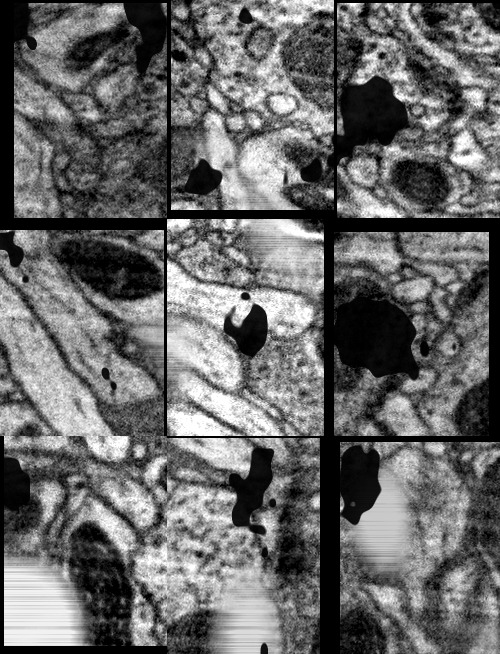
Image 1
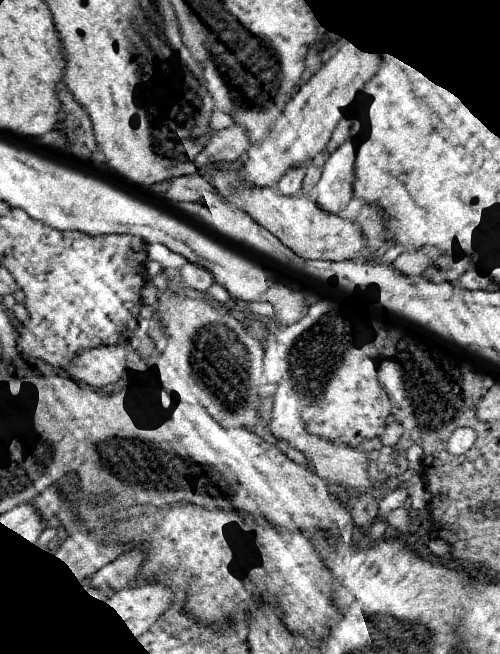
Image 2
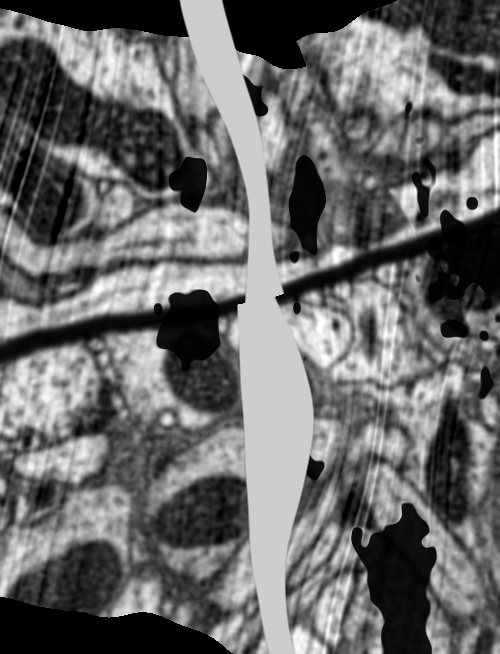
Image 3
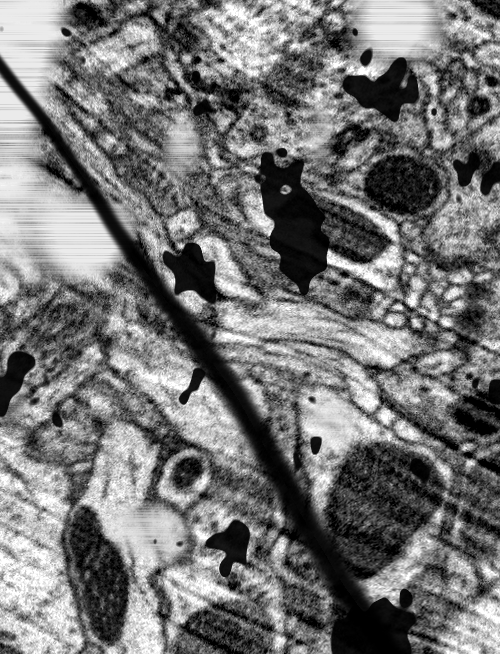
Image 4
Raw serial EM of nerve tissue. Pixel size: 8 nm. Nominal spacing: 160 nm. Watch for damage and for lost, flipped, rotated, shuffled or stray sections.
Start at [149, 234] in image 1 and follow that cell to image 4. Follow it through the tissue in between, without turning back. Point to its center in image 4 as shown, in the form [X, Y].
[185, 224]

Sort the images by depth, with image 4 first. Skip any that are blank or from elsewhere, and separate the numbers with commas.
4, 1, 3, 2

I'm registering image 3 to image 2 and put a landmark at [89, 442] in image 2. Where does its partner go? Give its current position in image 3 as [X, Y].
[138, 526]

